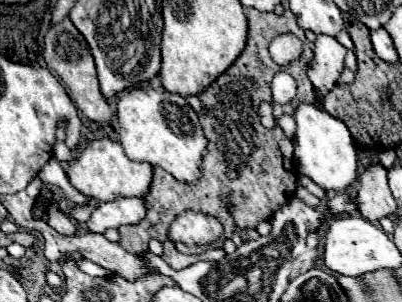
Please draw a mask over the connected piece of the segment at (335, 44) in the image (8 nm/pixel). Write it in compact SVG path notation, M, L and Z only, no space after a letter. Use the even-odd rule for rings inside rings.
M327 35L317 37L315 57L309 63L307 75L319 95L327 95L337 85L339 73L343 71L345 53L347 49L335 37L327 37Z

